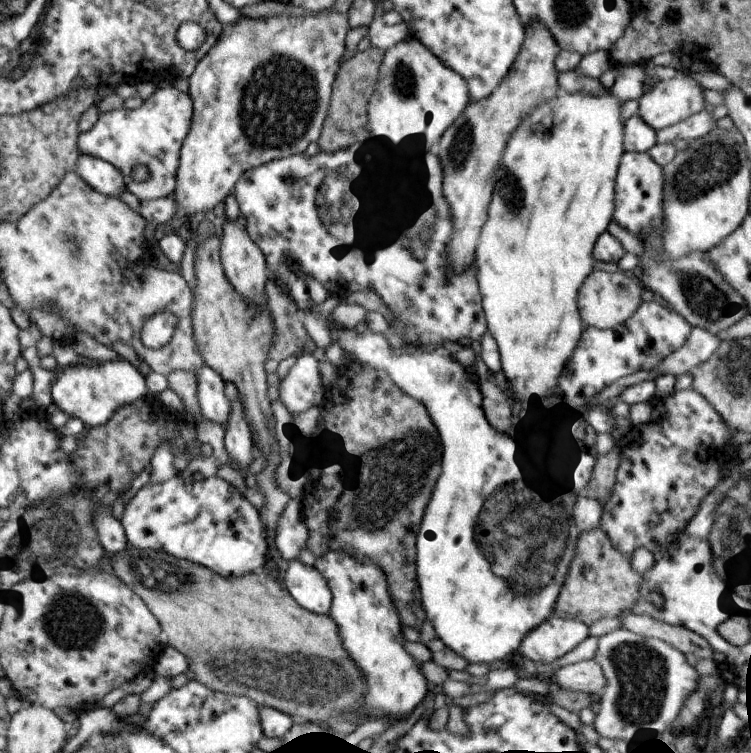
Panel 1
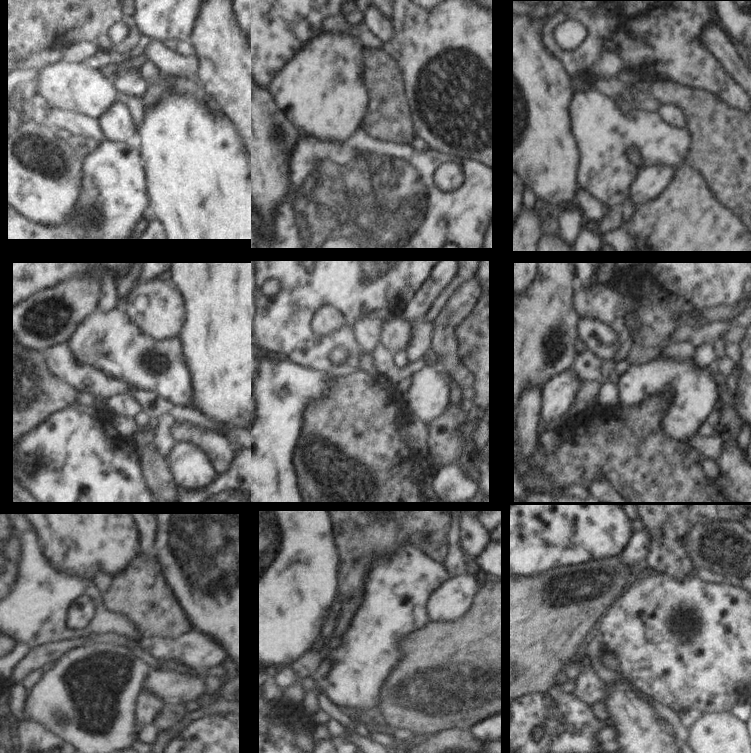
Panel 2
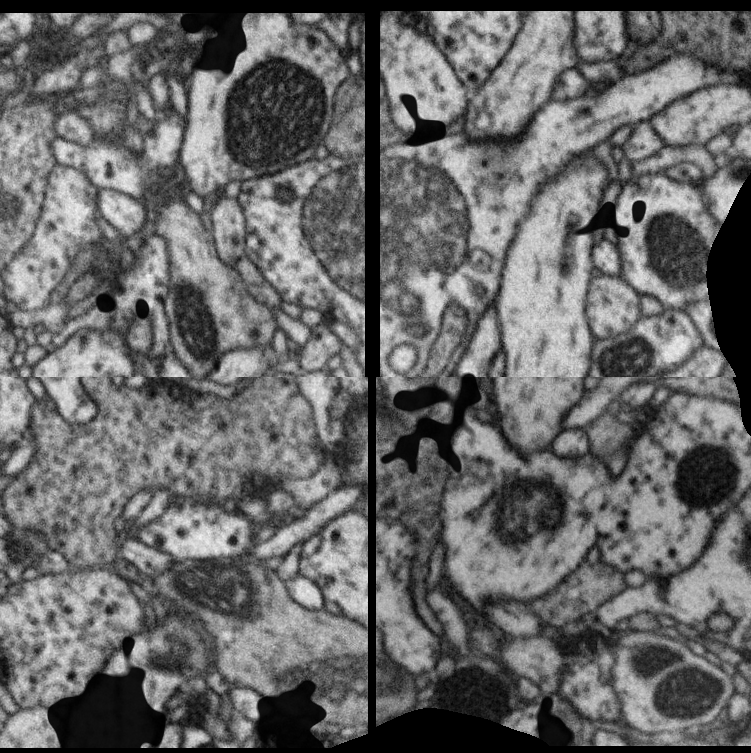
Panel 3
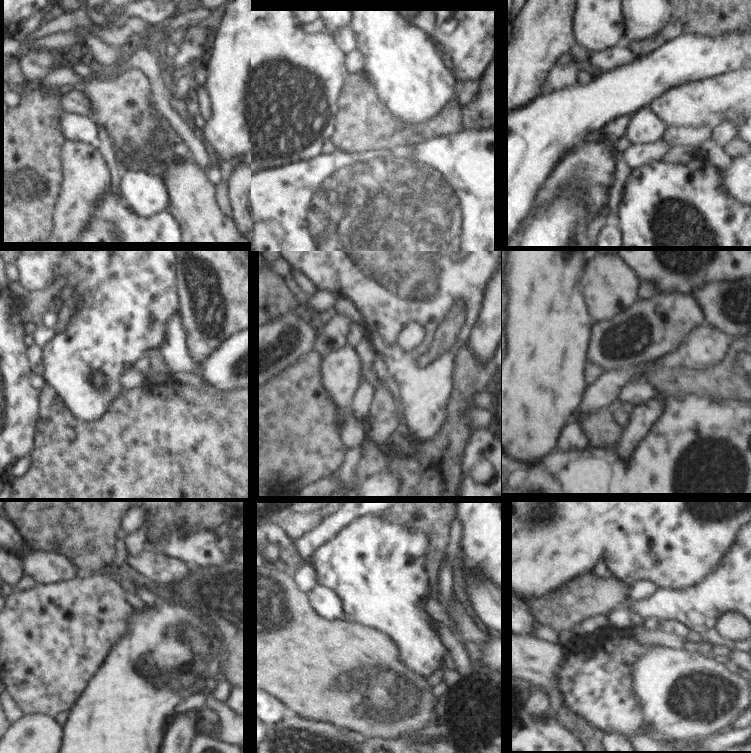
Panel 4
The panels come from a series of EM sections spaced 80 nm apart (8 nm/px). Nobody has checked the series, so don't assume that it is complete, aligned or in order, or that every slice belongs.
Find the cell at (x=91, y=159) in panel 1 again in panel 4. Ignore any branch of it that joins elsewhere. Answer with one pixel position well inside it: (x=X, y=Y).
(x=145, y=192)

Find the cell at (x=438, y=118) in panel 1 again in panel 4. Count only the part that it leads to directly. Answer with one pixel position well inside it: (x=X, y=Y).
(x=415, y=85)

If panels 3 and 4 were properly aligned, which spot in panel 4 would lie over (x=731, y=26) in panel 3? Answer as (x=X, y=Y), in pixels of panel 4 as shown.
(x=734, y=10)

